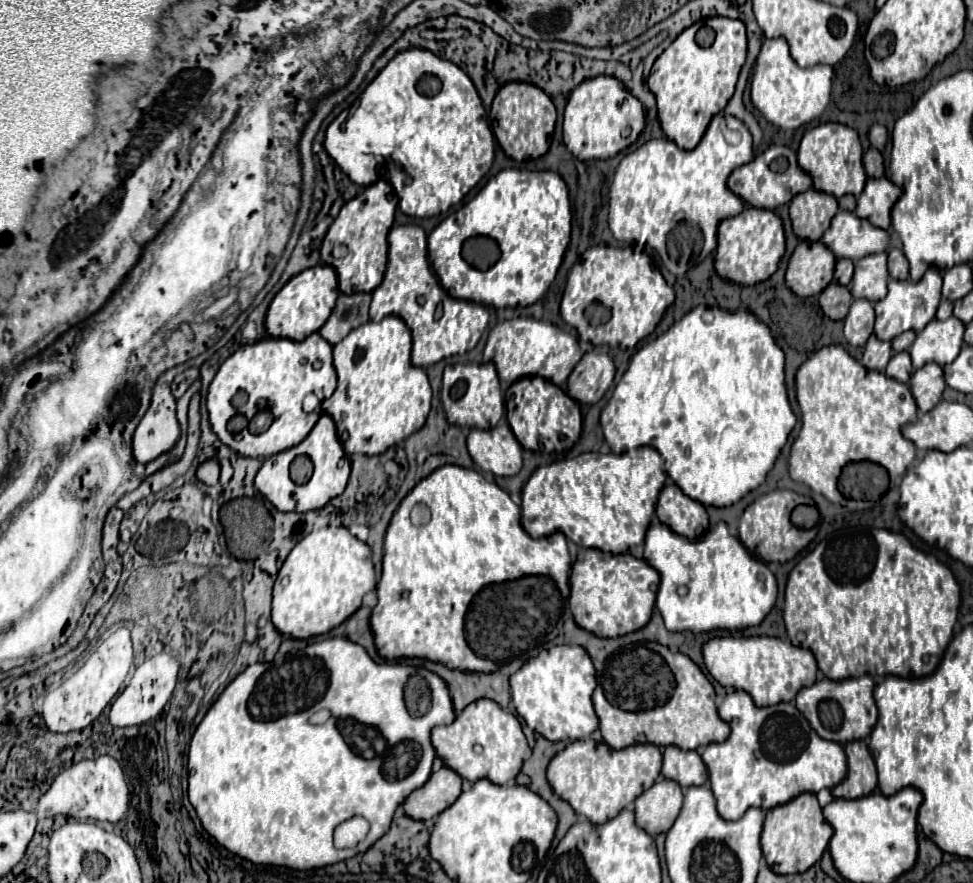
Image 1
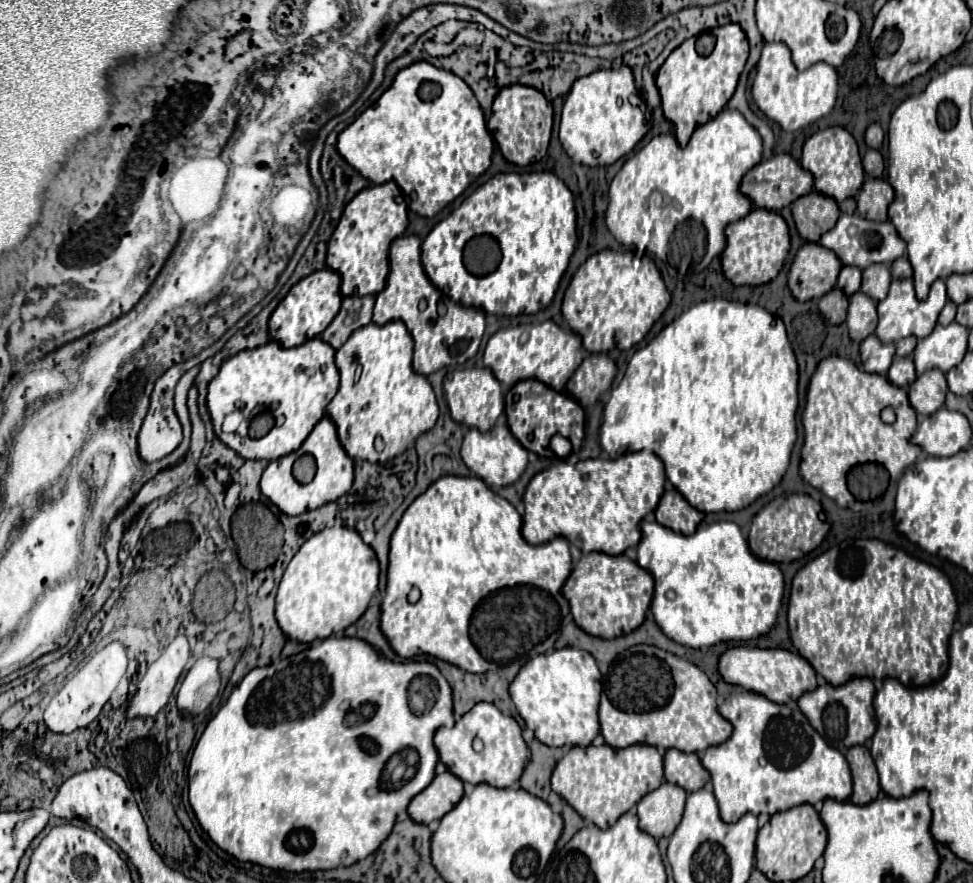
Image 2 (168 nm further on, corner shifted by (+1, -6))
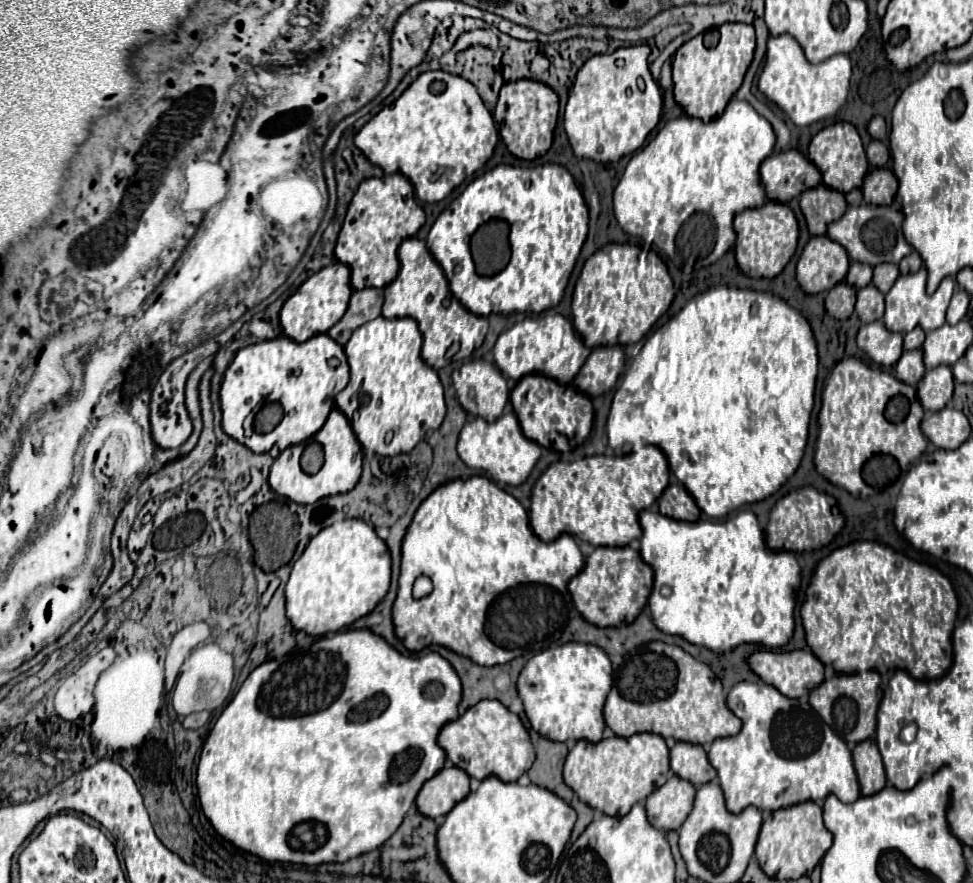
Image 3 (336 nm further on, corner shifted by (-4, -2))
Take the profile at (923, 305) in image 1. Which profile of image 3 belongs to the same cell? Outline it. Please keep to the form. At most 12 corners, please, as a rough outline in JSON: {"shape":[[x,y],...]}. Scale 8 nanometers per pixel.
{"shape":[[927,271],[901,275],[885,295],[883,323],[893,333],[945,323],[955,291],[945,277],[925,293]]}

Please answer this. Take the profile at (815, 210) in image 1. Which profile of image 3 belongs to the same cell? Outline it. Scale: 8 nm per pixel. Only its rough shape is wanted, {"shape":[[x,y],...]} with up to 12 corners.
{"shape":[[825,185],[801,195],[801,211],[811,235],[843,217],[845,195]]}

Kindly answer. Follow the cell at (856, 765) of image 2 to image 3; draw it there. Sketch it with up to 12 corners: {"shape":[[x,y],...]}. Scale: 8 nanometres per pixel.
{"shape":[[875,739],[857,743],[853,763],[861,795],[885,787]]}

